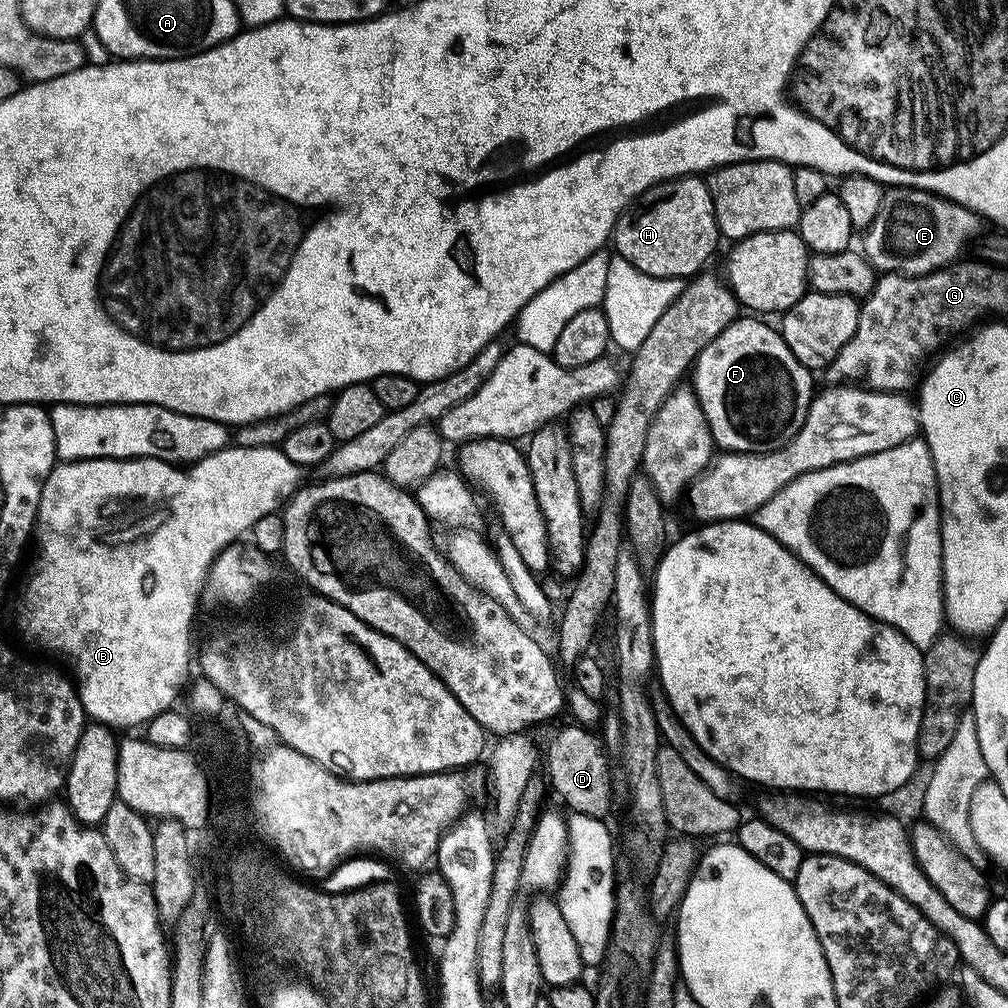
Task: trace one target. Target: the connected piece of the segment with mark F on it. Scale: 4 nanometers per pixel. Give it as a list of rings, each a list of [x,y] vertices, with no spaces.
[[[752,318],[756,320],[740,320],[728,325],[720,332],[718,338],[714,338],[701,350],[700,355],[694,361],[694,371],[696,370],[696,384],[694,383],[694,391],[696,397],[700,399],[700,405],[704,411],[706,422],[712,431],[713,441],[717,445],[720,444],[721,449],[727,450],[729,453],[766,453],[778,451],[791,442],[791,440],[803,428],[803,423],[806,422],[808,411],[814,399],[814,391],[812,392],[812,376],[813,373],[806,366],[802,366],[802,362],[798,362],[798,358],[794,358],[794,354],[790,350],[790,346],[786,346],[784,337],[780,335],[775,327],[772,328],[768,324],[763,324],[763,319]]]

